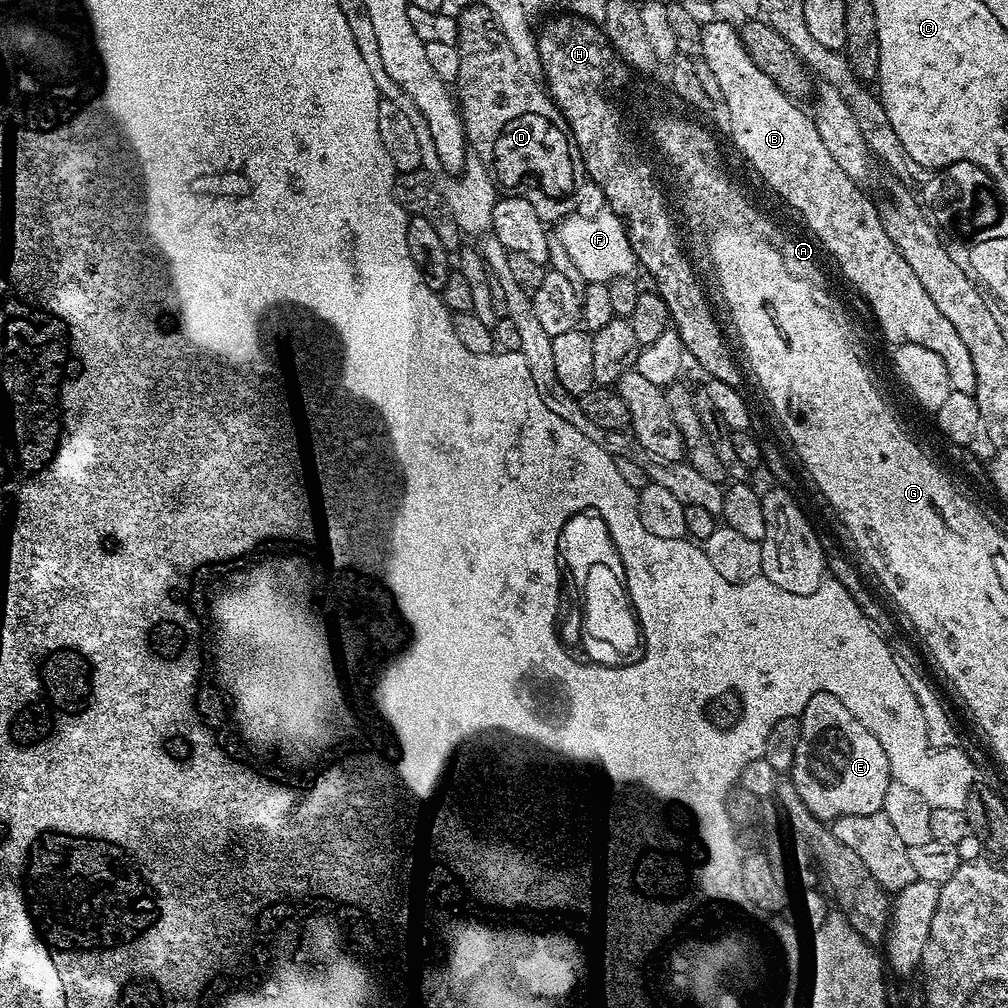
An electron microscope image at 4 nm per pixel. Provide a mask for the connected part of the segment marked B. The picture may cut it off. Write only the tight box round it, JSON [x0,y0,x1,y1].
[702,18,962,346]

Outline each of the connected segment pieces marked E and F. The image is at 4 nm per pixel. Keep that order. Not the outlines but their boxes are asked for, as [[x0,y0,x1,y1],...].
[[790,696,894,822],[554,210,638,284]]

